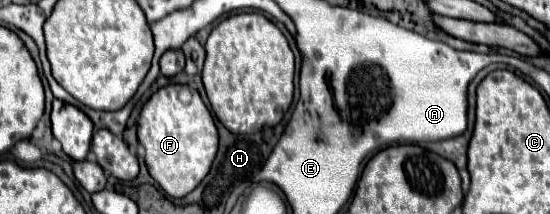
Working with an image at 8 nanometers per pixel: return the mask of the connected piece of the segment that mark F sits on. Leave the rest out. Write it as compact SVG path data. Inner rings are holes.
M167 84L159 88L145 102L137 122L137 138L145 148L145 164L151 178L173 198L183 198L207 176L219 142L213 116L199 92L181 84ZM183 88L189 90L187 102L181 100Z

